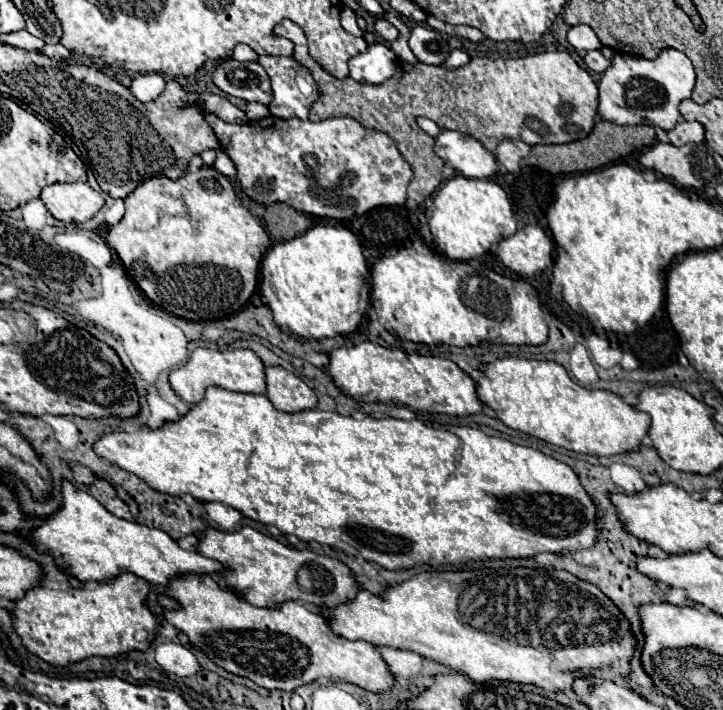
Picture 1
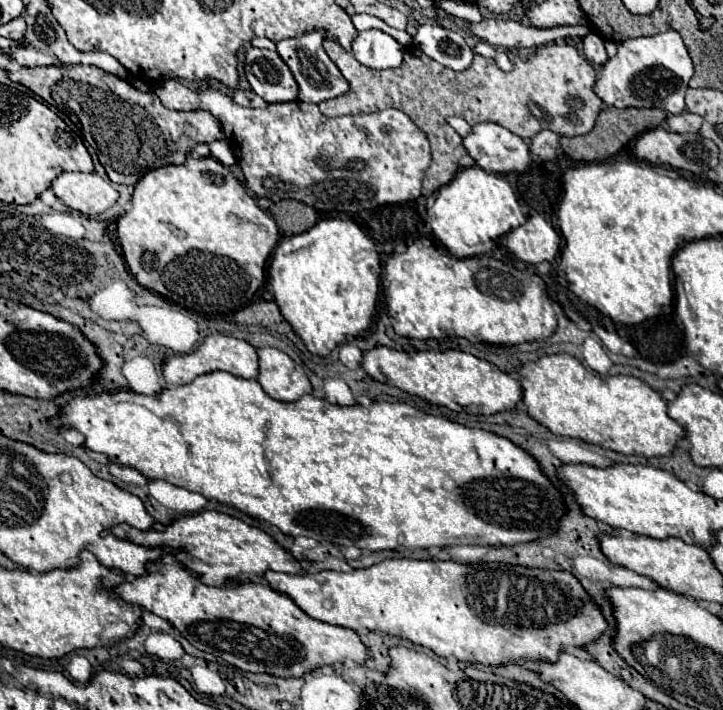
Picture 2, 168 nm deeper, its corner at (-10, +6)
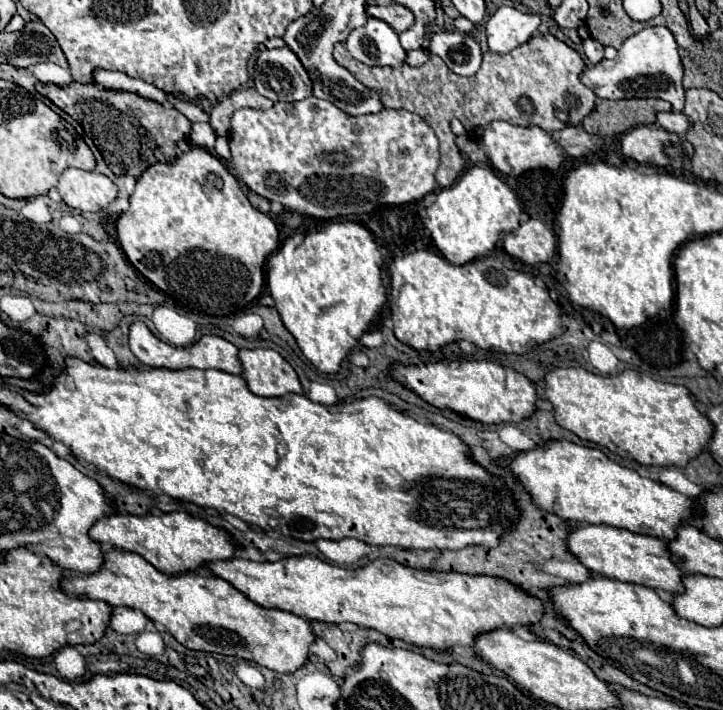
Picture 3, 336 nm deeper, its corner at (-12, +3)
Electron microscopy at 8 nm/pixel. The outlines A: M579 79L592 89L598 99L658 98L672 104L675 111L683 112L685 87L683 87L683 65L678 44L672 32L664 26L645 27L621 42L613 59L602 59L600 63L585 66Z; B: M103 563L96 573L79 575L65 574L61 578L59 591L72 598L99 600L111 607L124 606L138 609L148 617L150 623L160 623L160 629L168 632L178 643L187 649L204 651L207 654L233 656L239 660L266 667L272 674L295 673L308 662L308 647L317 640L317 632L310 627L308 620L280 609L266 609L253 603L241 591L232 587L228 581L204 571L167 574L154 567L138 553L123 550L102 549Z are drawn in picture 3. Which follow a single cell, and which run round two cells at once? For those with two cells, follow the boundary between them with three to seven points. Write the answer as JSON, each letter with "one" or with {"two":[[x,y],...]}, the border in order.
{"A":"one","B":"one"}

